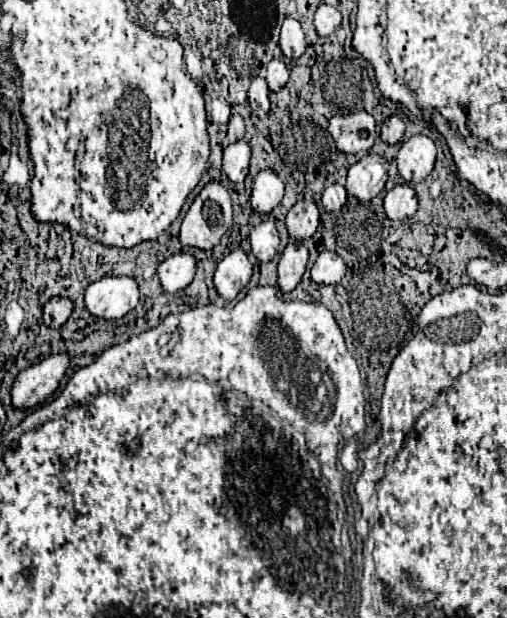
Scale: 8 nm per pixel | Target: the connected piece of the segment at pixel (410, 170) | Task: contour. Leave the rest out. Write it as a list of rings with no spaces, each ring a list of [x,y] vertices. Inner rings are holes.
[[[422,134],[412,136],[402,144],[396,156],[398,172],[406,182],[412,182],[412,184],[424,182],[434,168],[434,158],[436,158],[434,142]]]

